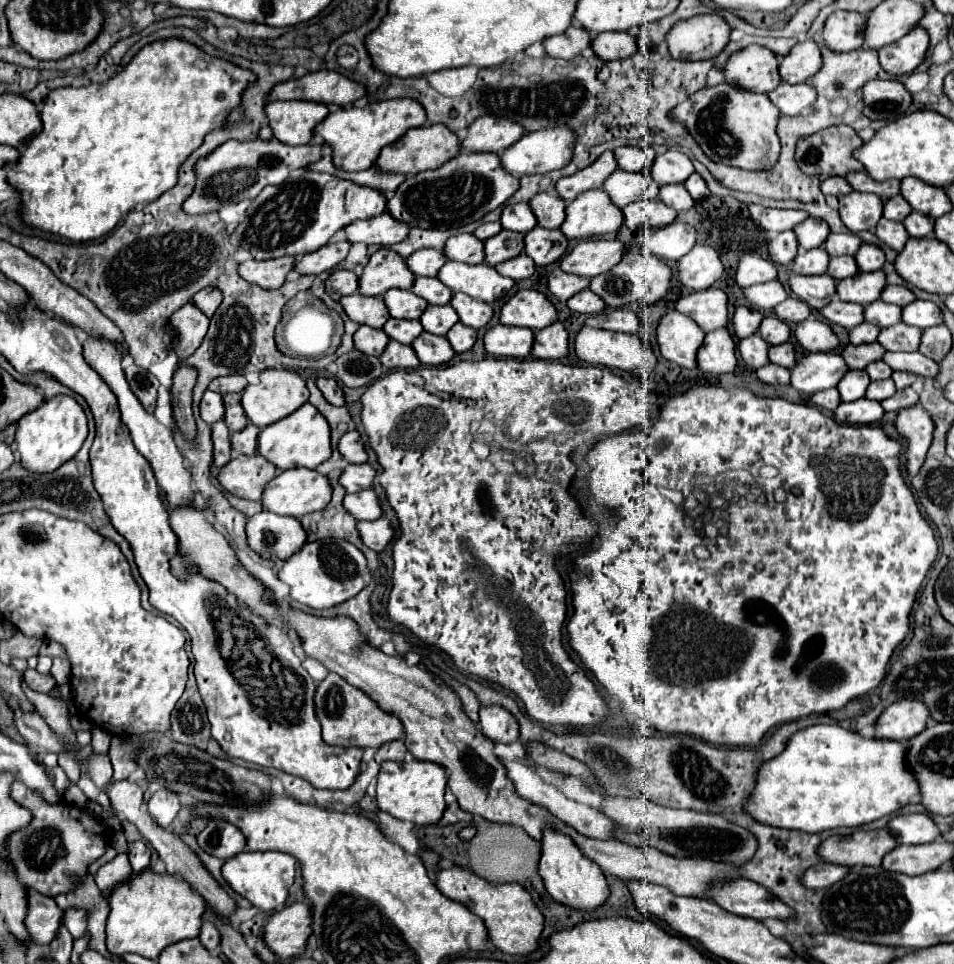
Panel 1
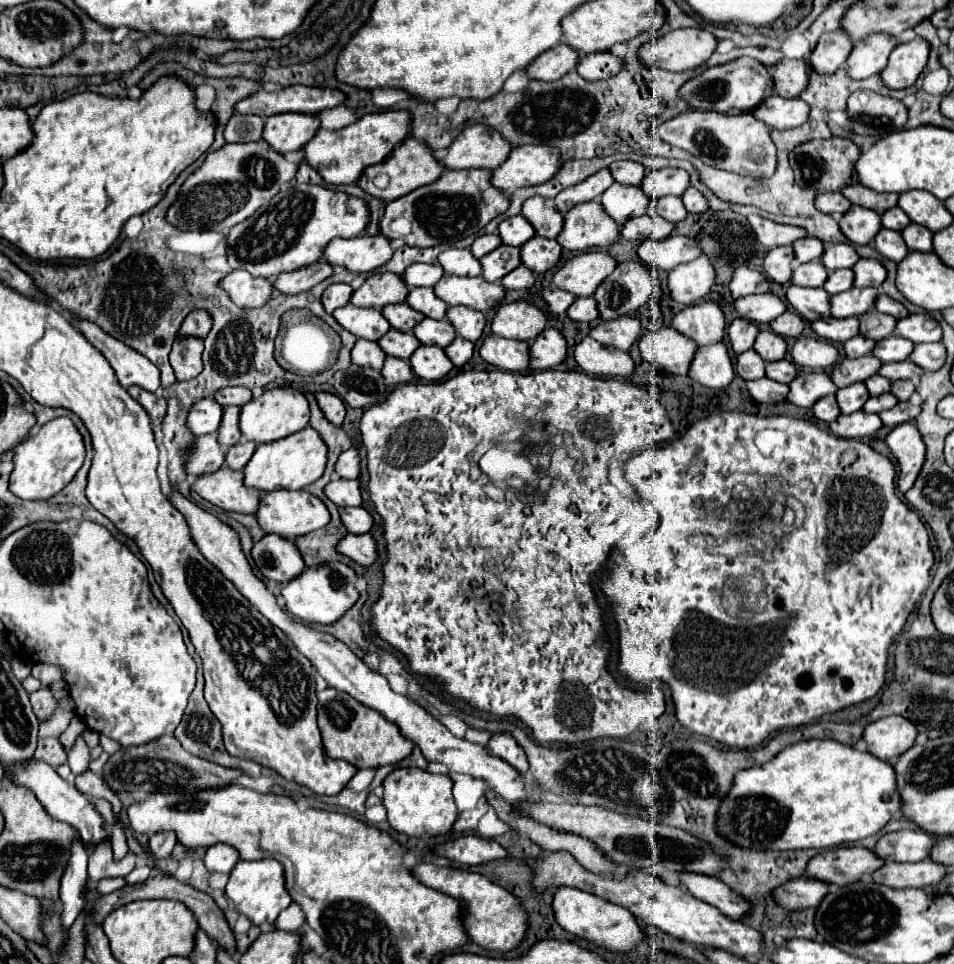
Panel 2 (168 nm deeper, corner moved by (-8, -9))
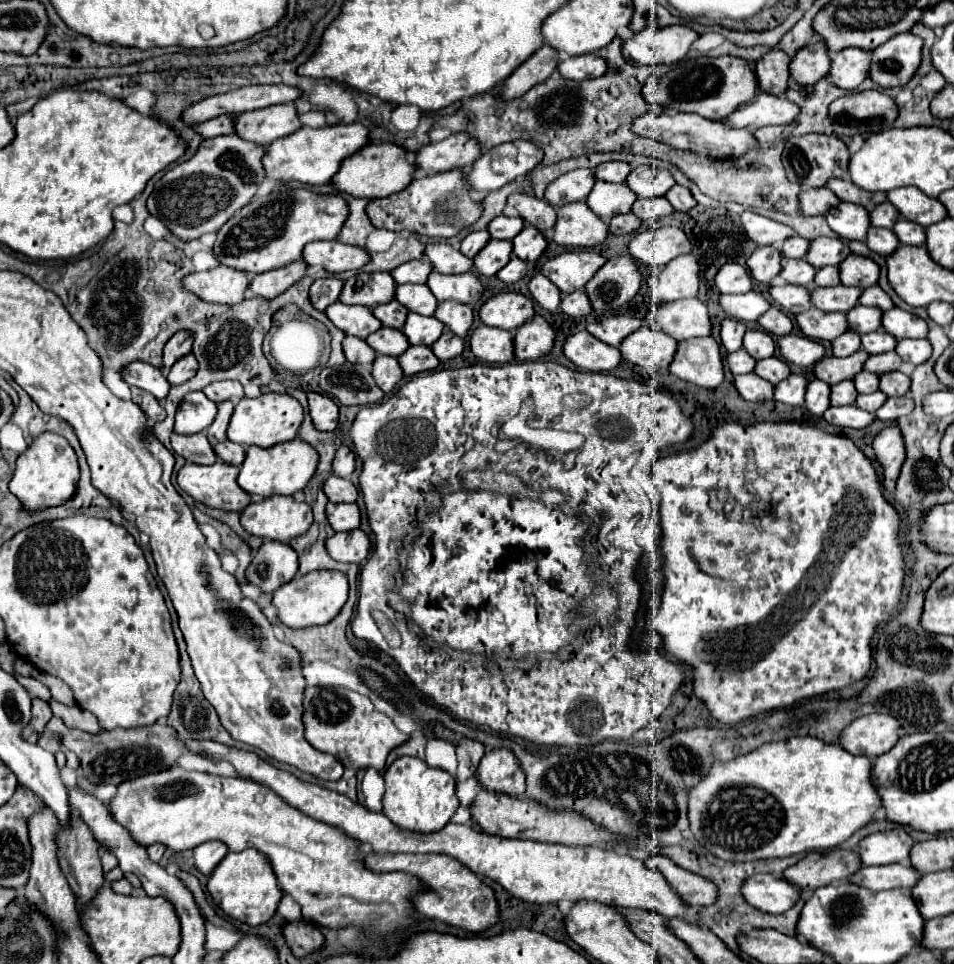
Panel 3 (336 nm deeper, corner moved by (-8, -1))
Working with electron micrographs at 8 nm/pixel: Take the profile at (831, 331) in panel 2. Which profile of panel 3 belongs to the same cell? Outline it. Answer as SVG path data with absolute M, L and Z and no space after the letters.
M812 307L804 313L796 315L796 321L806 337L810 339L826 339L834 341L842 333L848 331L848 319L846 313L822 313L820 309Z

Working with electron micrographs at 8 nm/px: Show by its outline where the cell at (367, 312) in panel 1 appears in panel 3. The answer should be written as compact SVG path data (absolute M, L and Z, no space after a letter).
M336 301L326 309L326 315L338 329L346 331L346 335L356 335L360 339L366 339L370 333L382 327L380 319L374 317L372 309L364 305L346 305Z

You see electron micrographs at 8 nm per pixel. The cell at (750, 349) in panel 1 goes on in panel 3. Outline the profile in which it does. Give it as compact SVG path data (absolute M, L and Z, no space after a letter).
M740 349L740 351L734 351L728 355L728 365L730 365L730 371L734 375L752 373L756 367L756 359L752 355L748 355L746 349Z

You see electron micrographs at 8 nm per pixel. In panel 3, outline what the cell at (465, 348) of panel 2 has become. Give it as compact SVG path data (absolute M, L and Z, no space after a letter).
M446 329L442 333L442 337L436 343L432 343L432 351L436 353L436 357L440 361L448 361L464 351L464 339L458 337L456 333L452 333L450 329Z

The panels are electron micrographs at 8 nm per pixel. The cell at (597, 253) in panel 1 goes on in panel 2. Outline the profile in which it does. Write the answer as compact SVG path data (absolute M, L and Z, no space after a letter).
M580 253L568 259L552 277L552 283L576 297L594 295L596 287L614 271L616 259L608 253Z

